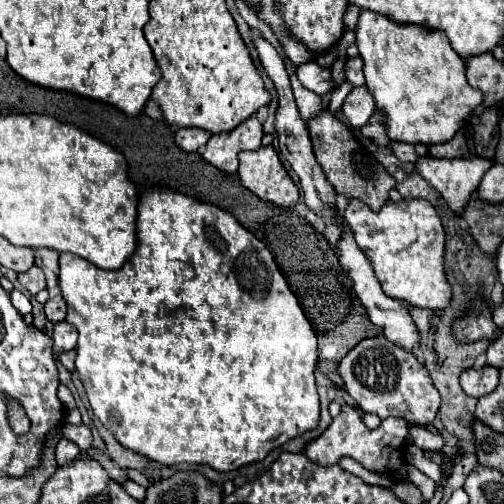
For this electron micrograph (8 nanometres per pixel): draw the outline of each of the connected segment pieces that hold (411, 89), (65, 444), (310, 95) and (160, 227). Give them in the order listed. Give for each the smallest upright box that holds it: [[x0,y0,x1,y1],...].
[[357,11,483,145],[55,437,81,465],[291,73,321,121],[59,189,319,471]]

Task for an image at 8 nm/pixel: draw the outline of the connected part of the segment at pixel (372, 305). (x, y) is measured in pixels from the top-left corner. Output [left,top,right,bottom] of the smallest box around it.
[339,225,419,351]

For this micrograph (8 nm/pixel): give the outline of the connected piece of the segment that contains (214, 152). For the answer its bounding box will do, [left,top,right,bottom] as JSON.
[205,117,263,173]

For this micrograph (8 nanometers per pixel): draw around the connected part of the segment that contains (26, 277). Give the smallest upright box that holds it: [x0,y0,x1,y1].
[19,265,45,295]

